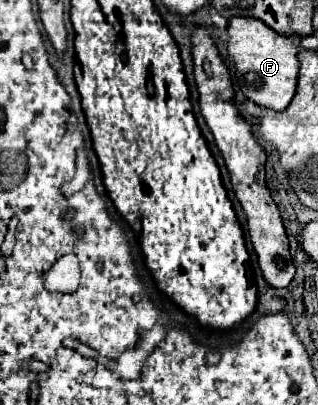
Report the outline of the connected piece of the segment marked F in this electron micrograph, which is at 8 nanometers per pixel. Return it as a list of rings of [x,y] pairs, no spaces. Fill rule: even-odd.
[[[234,16],[228,20],[228,56],[234,62],[234,86],[240,90],[248,100],[260,106],[268,106],[272,110],[284,110],[294,92],[296,92],[296,78],[298,78],[298,46],[300,36],[284,36],[276,34],[268,24],[256,18],[242,18]]]

